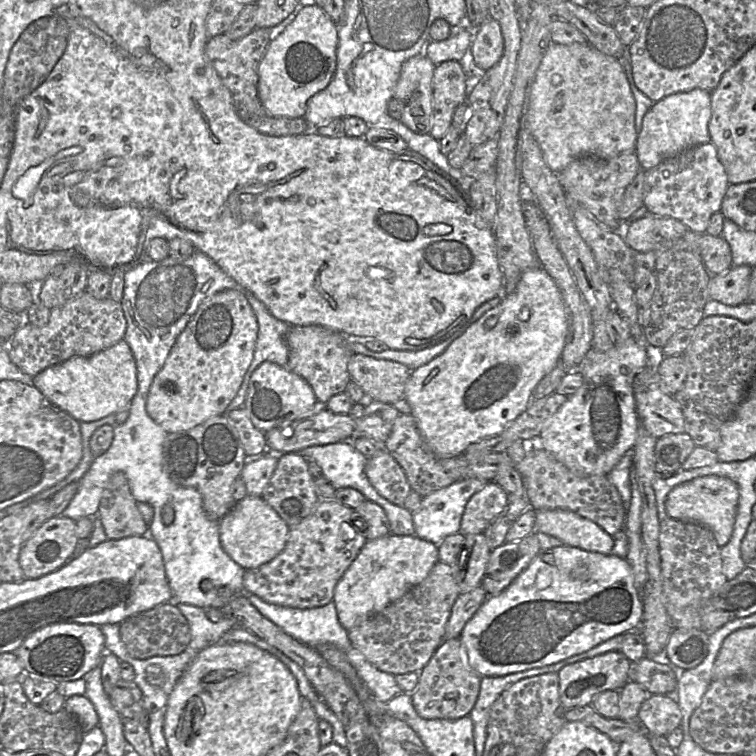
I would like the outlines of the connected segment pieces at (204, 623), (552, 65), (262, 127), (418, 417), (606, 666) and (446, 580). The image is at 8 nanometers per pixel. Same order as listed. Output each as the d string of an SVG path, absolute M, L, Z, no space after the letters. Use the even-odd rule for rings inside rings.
M183 603L176 604L176 607L186 618L191 633L190 642L184 653L195 650L194 653L198 654L206 647L217 644L226 631L232 628L245 629L231 618L223 617L219 622L212 622L201 607Z
M588 42L569 45L551 43L534 76L526 125L537 141L546 164L554 173L559 173L581 156L609 159L635 150L638 136L635 109L636 102L619 59L600 52Z
M255 28L248 35L238 40L232 40L223 33L208 40L206 54L221 78L221 82L231 93L238 115L247 125L270 136L302 134L310 130L309 124L303 117L272 116L265 110L258 96L258 67L273 36L274 31L268 28Z
M541 266L525 271L521 275L514 291L505 294L497 306L485 312L476 322L469 325L465 331L451 342L442 354L435 357L427 364L411 371L405 385L404 398L411 407L411 415L415 418L418 429L428 448L439 458L451 458L463 454L470 444L482 438L501 433L513 420L527 409L532 399L533 391L538 383L559 363L564 349L567 331L568 320L564 302L554 280ZM524 306L530 308L530 317L528 320L521 320L519 318L519 314ZM510 327L515 328L516 332L514 334L509 333L508 329Z
M611 651L564 666L559 672L559 695L564 709L592 704L593 699L607 690L620 691L629 681L631 662L621 651Z
M438 561L421 583L360 625L347 630L348 638L379 670L393 675L420 672L444 641L446 625L459 594L453 566Z

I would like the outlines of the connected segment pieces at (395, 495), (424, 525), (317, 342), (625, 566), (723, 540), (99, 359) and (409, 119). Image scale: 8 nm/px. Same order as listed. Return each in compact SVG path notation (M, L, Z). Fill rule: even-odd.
M384 446L368 457L365 473L379 494L394 504L403 505L412 490L404 470Z
M466 478L422 497L419 506L412 512L415 535L438 546L446 537L458 533L468 501L486 482L483 479Z
M320 325L292 326L286 335L286 343L289 349L286 367L311 385L320 406L345 391L351 380L348 361L353 353L344 334Z
M564 545L547 551L541 550L540 554L533 559L529 566L509 585L508 588L498 595L488 596L479 610L464 626L460 635L460 641L462 652L469 669L480 677L505 676L556 664L574 655L584 653L617 635L637 630L642 620L642 614L643 605L641 591L635 585L633 572L625 558L623 559L613 554L604 555L584 551L579 548ZM577 564L584 564L586 566L587 572L585 578L572 578L571 572Z
M719 476L698 477L674 487L665 500L665 510L669 518L695 522L707 527L718 546L725 545L732 534L737 512L739 491L729 478Z
M125 339L90 356L76 356L33 377L33 385L55 406L79 422L91 422L130 409L138 389L137 366Z
M421 53L406 60L394 90L402 104L400 121L417 134L429 134L432 115L432 78L435 64Z

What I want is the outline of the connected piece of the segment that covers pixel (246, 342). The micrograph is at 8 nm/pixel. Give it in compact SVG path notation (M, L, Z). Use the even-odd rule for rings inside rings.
M227 289L206 298L177 337L150 386L148 415L167 433L186 431L224 415L253 360L257 335L257 318L242 293Z

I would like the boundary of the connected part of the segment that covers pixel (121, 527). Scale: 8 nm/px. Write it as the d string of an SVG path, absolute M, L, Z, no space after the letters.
M121 471L111 476L97 515L108 539L148 535L148 524L138 509L126 475Z

